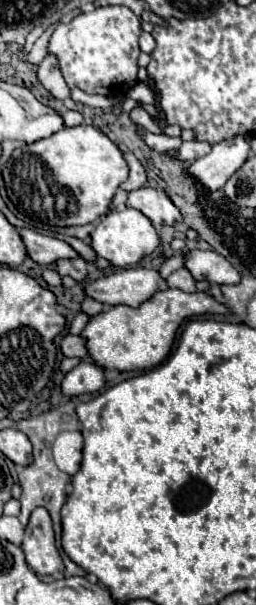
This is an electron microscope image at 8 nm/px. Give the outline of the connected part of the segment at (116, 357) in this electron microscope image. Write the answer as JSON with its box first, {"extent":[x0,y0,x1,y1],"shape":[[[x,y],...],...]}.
{"extent":[81,288,227,372],"shape":[[[167,288],[155,292],[149,300],[139,304],[137,308],[119,304],[91,316],[85,330],[81,332],[81,338],[85,338],[85,348],[91,356],[91,362],[97,362],[97,366],[105,366],[105,370],[119,370],[119,372],[149,370],[159,366],[167,358],[181,322],[189,316],[207,312],[225,314],[227,308],[203,292],[187,294],[181,290]]]}

